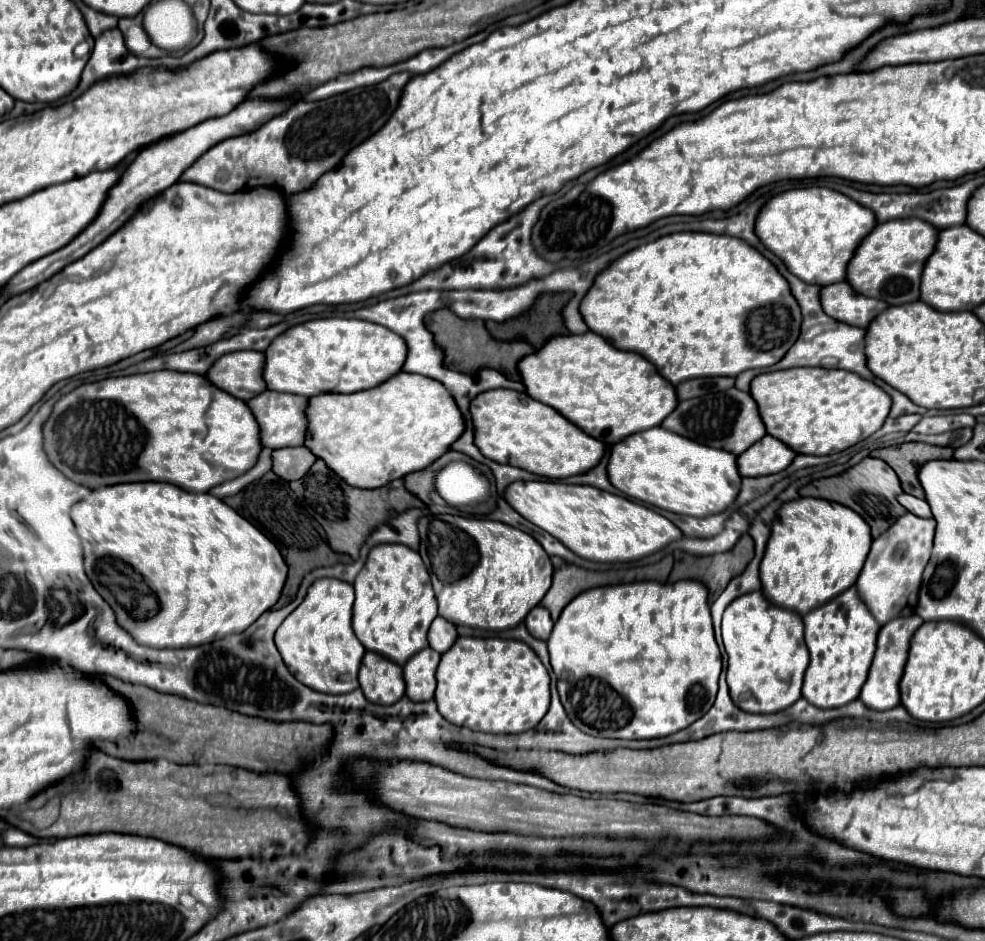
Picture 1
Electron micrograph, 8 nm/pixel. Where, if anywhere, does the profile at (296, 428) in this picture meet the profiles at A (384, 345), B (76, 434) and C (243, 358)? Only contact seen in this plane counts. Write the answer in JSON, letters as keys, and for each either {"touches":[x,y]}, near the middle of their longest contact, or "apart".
{"A":{"touches":[287,393]},"B":{"touches":[256,422]},"C":{"touches":[255,395]}}

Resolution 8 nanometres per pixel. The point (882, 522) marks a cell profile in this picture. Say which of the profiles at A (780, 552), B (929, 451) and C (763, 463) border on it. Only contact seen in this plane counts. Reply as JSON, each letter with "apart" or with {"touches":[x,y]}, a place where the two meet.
{"A":{"touches":[842,505]},"B":{"touches":[888,465]},"C":"apart"}

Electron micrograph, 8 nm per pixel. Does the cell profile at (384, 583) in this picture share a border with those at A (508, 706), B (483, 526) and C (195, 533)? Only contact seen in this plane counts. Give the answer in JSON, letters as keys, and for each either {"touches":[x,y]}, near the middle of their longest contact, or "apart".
{"A":"apart","B":{"touches":[433,592]},"C":"apart"}

